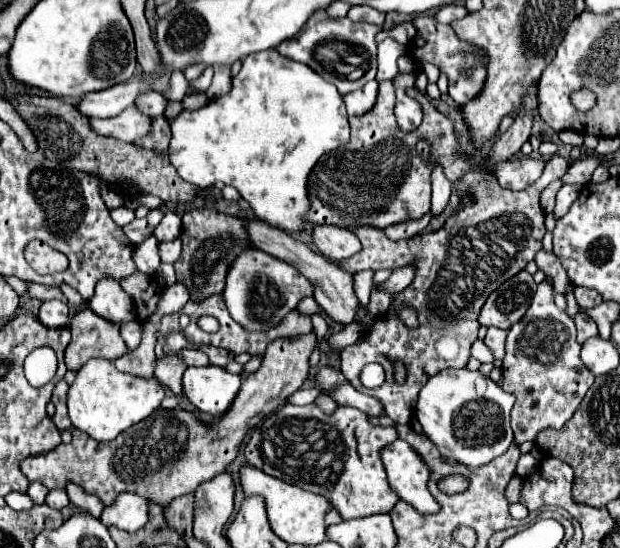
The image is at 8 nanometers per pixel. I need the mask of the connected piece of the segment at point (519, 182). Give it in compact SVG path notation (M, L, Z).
M513 159L507 163L497 165L497 177L501 179L501 187L511 191L523 191L527 189L537 177L541 177L545 169L545 159Z

